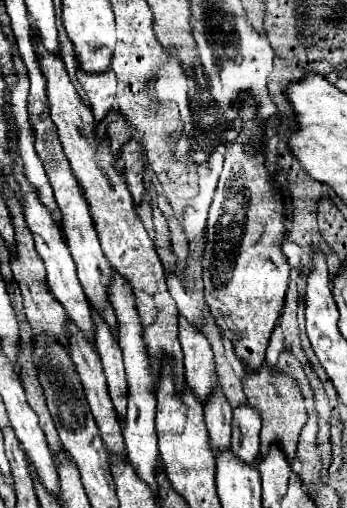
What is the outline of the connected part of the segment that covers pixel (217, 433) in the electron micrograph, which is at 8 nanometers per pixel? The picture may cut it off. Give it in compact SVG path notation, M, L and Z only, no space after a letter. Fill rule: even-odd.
M220 388L216 390L216 398L212 398L212 406L208 406L206 412L206 426L208 426L208 436L210 436L210 446L214 456L218 456L222 450L230 448L230 438L232 438L232 408Z

